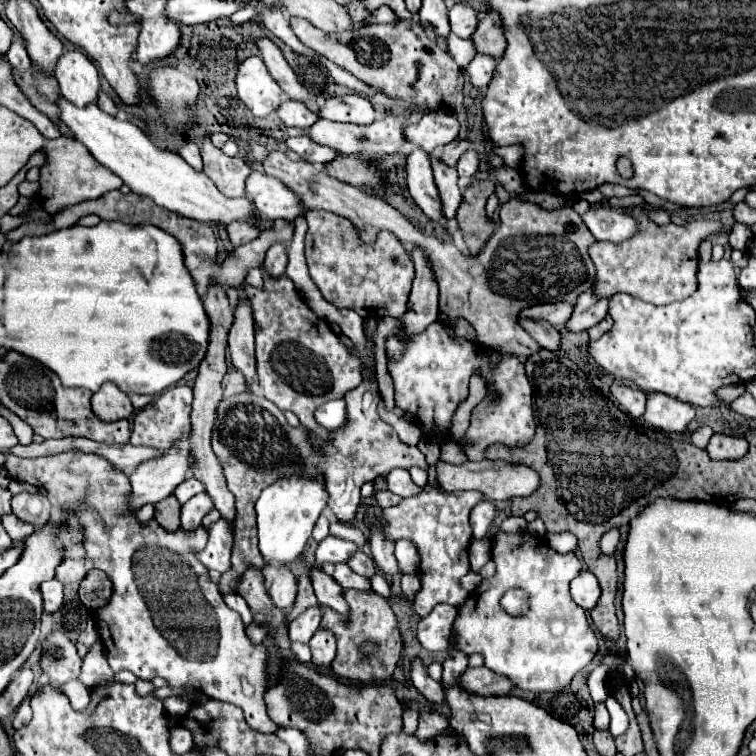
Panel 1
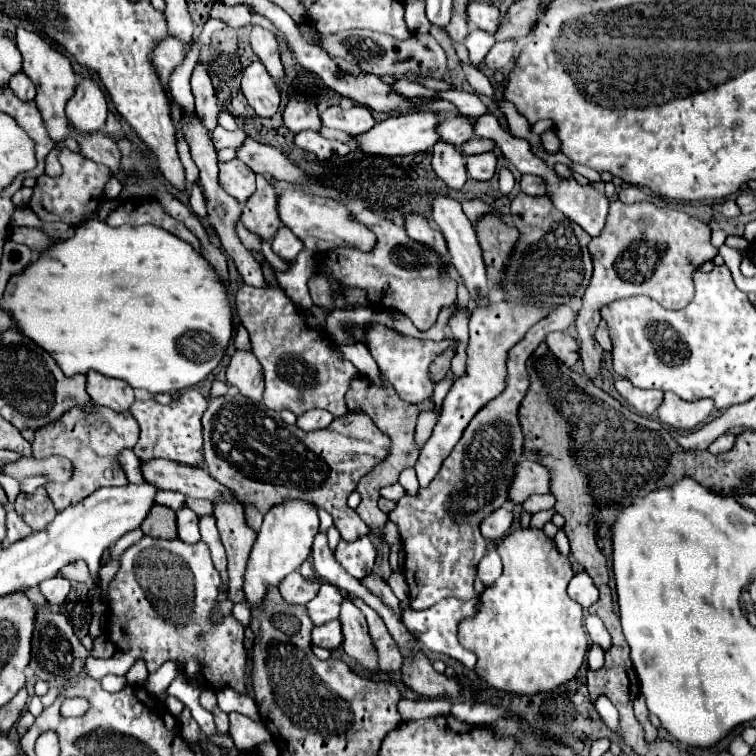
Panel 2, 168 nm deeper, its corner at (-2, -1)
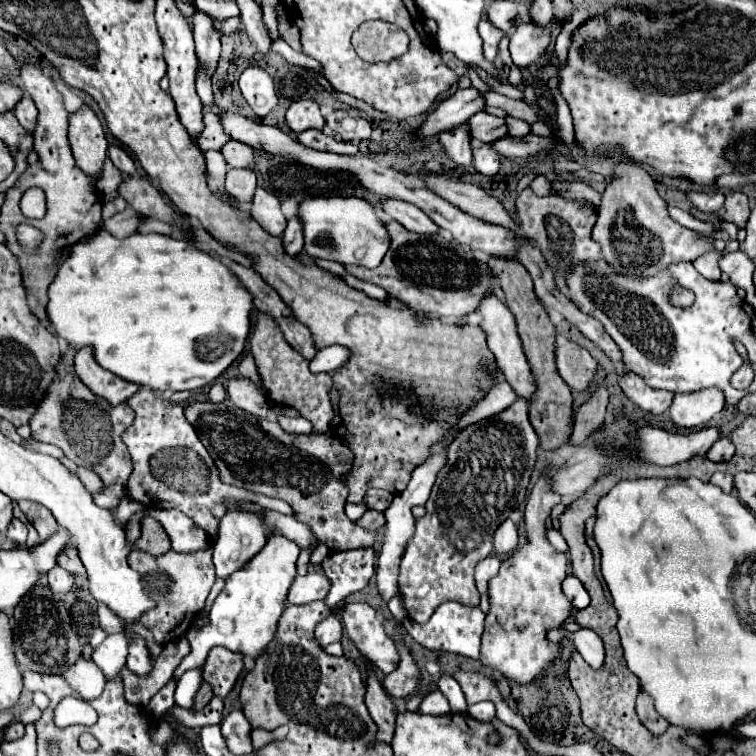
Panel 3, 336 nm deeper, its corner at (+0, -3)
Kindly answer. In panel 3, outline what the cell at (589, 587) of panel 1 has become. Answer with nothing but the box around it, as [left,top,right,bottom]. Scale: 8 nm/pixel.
[564,575,590,609]

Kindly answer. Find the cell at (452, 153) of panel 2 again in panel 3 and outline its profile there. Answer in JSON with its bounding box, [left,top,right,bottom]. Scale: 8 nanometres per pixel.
[438,123,472,167]

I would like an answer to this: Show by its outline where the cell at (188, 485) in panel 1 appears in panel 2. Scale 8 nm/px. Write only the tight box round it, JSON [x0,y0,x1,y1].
[156,491,186,511]

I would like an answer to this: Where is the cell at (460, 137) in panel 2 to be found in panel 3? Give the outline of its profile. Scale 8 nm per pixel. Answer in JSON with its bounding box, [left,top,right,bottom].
[468,111,506,143]

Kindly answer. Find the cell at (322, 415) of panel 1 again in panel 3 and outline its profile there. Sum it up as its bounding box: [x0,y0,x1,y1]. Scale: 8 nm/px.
[278,417,314,433]

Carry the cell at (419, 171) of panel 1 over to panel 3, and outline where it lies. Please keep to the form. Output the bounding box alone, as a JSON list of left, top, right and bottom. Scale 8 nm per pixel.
[476,295,536,399]

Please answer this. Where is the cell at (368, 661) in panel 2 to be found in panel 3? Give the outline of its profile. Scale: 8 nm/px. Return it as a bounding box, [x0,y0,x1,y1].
[366,663,396,743]

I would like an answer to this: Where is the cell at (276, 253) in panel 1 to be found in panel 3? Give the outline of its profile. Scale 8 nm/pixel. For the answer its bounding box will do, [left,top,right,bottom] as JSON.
[282,217,304,257]

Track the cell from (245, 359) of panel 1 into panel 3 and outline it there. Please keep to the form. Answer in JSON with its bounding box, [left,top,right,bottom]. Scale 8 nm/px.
[226,377,270,417]

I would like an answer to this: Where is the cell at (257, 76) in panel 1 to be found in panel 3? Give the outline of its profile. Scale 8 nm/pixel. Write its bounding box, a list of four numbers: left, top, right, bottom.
[240,67,278,117]

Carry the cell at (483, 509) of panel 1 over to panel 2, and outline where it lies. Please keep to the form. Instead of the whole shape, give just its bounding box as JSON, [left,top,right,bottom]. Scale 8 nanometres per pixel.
[480,507,514,541]

